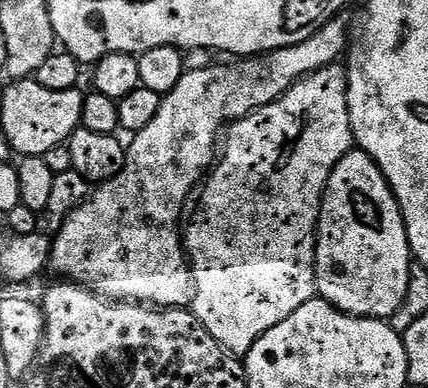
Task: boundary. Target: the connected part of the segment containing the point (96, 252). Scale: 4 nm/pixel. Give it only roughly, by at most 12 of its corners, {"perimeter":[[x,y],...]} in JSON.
{"perimeter":[[347,22],[185,71],[51,271],[188,308],[176,223],[233,122],[347,53]]}

